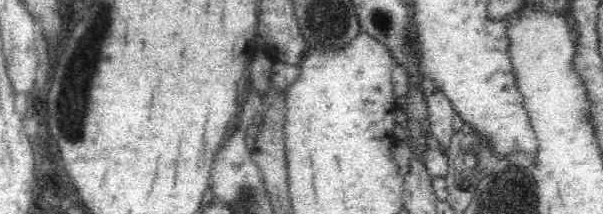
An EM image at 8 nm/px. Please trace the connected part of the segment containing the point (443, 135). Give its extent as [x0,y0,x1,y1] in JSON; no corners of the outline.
[427,89,455,157]

